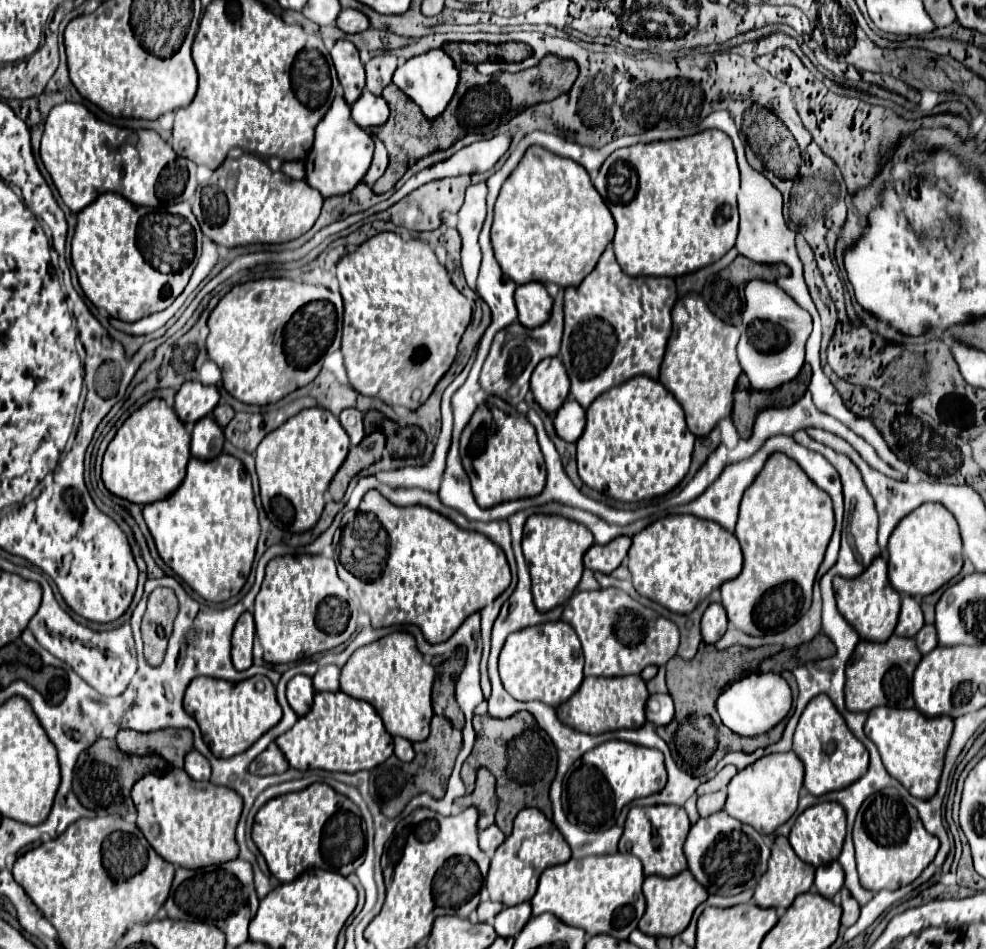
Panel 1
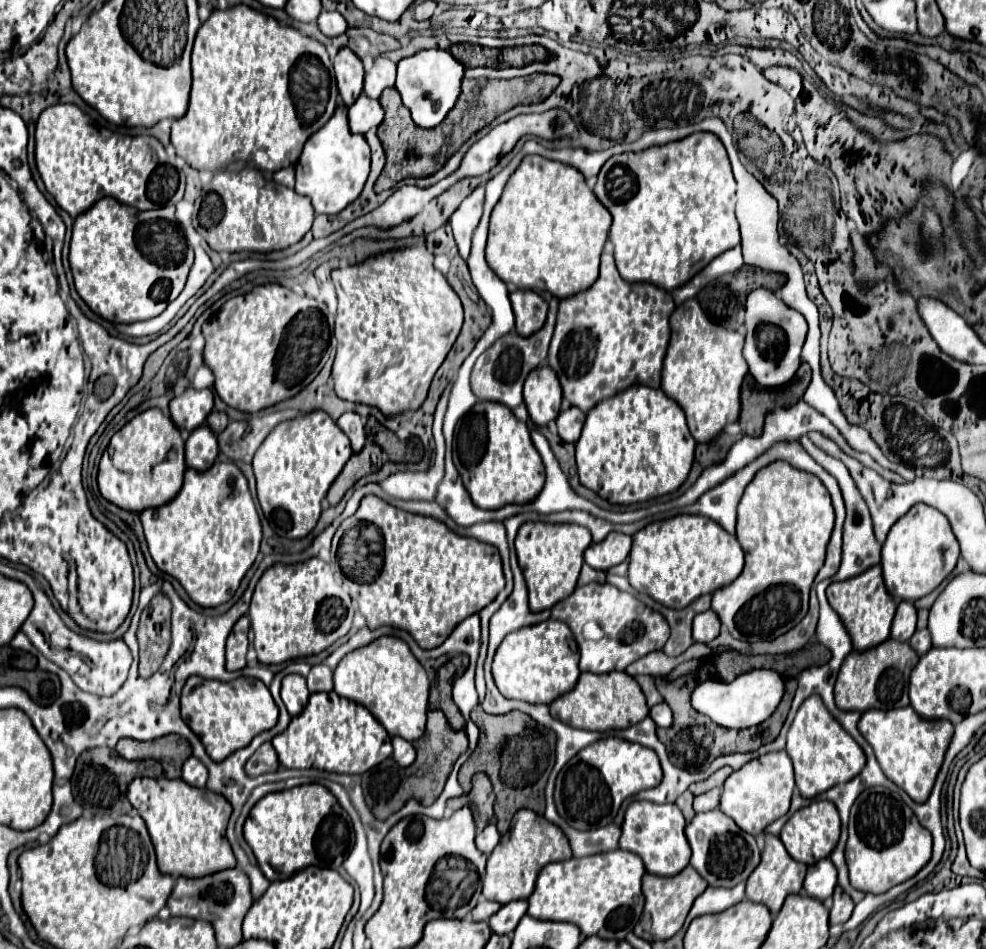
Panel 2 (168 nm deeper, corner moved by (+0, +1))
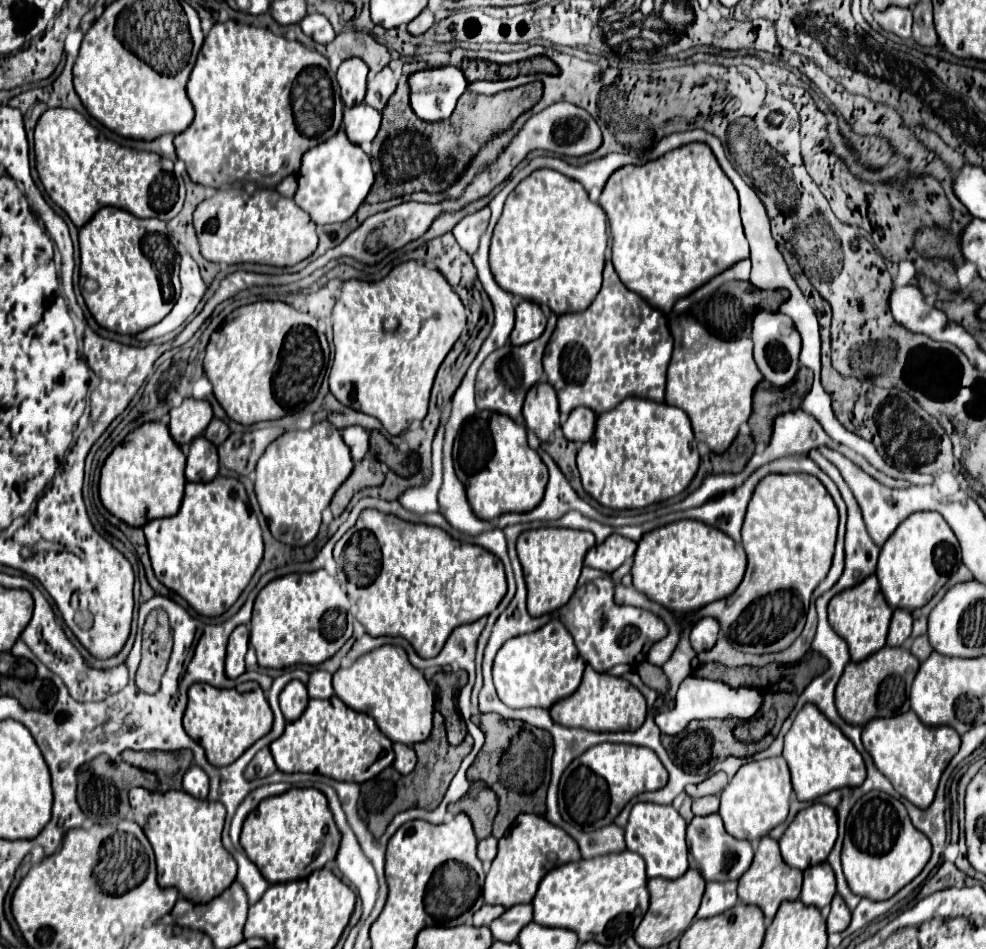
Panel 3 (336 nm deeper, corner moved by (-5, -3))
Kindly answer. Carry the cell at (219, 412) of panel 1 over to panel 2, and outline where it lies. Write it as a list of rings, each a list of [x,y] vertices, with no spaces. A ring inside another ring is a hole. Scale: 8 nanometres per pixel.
[[[211,412],[211,416],[207,418],[207,426],[215,432],[215,434],[219,434],[219,432],[223,432],[223,428],[227,426],[227,414],[225,412]]]

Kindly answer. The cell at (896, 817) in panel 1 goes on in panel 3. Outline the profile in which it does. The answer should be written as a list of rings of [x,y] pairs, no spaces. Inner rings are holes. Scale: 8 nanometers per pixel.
[[[872,790],[864,794],[850,810],[842,848],[842,868],[854,894],[870,900],[892,898],[924,870],[930,854],[930,840],[914,828],[904,804],[894,796]]]

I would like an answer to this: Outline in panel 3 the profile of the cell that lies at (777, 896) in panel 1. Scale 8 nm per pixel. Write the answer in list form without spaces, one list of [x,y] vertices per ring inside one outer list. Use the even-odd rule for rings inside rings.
[[[764,836],[760,846],[756,848],[754,854],[754,862],[752,868],[740,878],[738,882],[738,898],[744,904],[754,904],[758,908],[762,908],[766,924],[770,924],[778,912],[778,906],[784,900],[798,900],[800,898],[800,888],[802,888],[802,872],[796,868],[790,868],[780,854],[780,846],[776,840],[772,840],[770,836]]]

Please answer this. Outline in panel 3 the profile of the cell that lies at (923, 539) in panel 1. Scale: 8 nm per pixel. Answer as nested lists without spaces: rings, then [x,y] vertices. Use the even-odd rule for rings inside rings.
[[[914,512],[882,546],[876,576],[886,602],[896,610],[922,608],[958,570],[960,544],[938,512]]]

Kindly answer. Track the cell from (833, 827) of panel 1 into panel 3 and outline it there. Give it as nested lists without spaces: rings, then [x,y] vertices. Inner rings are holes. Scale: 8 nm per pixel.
[[[812,804],[806,810],[798,812],[794,822],[788,826],[784,836],[780,838],[780,852],[782,852],[782,858],[788,866],[798,868],[798,870],[806,870],[812,864],[826,862],[836,838],[838,838],[836,812],[832,808],[828,808],[826,804]]]

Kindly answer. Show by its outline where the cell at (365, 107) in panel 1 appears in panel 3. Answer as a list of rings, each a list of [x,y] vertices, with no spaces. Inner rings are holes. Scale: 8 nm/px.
[[[358,104],[344,110],[344,132],[352,142],[362,148],[368,148],[380,130],[382,114],[368,104]]]

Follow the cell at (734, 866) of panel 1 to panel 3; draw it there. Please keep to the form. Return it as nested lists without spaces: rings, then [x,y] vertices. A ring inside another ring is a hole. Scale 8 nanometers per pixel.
[[[718,814],[694,816],[694,820],[688,824],[688,830],[686,830],[686,842],[692,856],[692,868],[696,868],[704,876],[704,880],[712,880],[712,882],[740,880],[754,860],[752,844],[748,840],[738,840],[730,836],[724,830],[724,824]]]

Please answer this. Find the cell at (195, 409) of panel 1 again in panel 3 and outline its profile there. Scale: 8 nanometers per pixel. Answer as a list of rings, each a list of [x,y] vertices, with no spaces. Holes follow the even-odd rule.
[[[186,398],[180,406],[170,410],[170,434],[184,448],[204,432],[212,420],[212,406],[206,400]]]

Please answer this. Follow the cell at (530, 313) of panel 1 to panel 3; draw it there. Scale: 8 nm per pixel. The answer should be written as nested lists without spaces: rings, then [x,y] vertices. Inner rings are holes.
[[[522,300],[516,306],[516,326],[512,330],[510,340],[516,346],[528,344],[528,342],[540,338],[544,328],[546,328],[546,314],[542,312],[542,308],[536,302]]]

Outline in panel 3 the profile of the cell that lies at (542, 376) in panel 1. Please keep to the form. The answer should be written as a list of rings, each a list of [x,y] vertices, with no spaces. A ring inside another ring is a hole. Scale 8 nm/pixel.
[[[548,382],[534,384],[524,400],[524,420],[536,436],[546,442],[560,428],[560,404],[556,390]]]

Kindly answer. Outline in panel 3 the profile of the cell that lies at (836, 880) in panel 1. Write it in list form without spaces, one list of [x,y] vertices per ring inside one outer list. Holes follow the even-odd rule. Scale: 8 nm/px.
[[[828,862],[816,864],[804,870],[804,884],[802,884],[802,894],[800,894],[800,900],[804,904],[824,908],[832,902],[834,894],[836,894],[836,878]]]

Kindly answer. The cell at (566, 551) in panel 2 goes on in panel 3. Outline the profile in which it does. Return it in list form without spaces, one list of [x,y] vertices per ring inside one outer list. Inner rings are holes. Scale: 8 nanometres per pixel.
[[[538,528],[526,530],[518,536],[518,558],[528,586],[528,612],[530,616],[550,614],[564,606],[576,590],[586,552],[596,546],[592,532],[566,530],[566,528]]]

